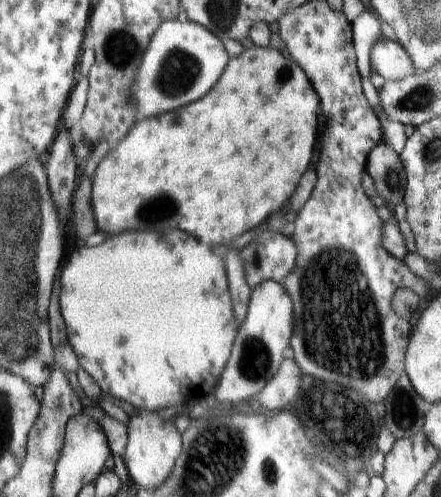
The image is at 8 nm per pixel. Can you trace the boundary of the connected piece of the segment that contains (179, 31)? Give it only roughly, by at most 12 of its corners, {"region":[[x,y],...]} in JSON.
{"region":[[162,21],[134,82],[138,118],[206,96],[230,57],[205,26]]}

